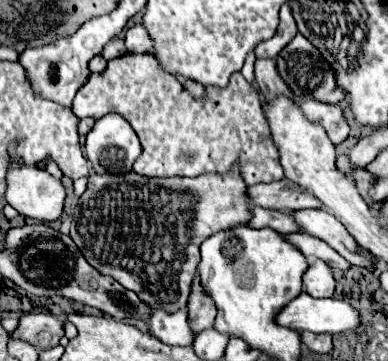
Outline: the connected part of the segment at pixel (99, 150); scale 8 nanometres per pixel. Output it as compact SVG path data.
M116 113L98 119L86 135L86 157L100 175L128 173L140 153L142 147L134 129Z

